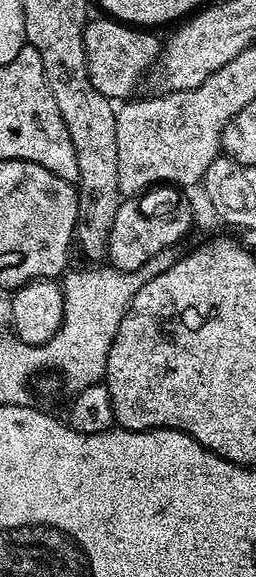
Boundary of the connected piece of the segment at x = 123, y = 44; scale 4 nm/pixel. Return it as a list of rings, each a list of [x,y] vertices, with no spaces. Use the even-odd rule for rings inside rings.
[[[113,18],[102,19],[106,20],[91,19],[84,30],[84,58],[88,66],[90,81],[92,86],[96,86],[96,90],[100,90],[100,94],[104,94],[112,102],[126,99],[129,101],[135,95],[133,92],[137,90],[138,83],[142,80],[142,72],[149,73],[157,64],[160,55],[160,40],[150,33],[153,31],[143,30],[141,27],[131,26]]]

